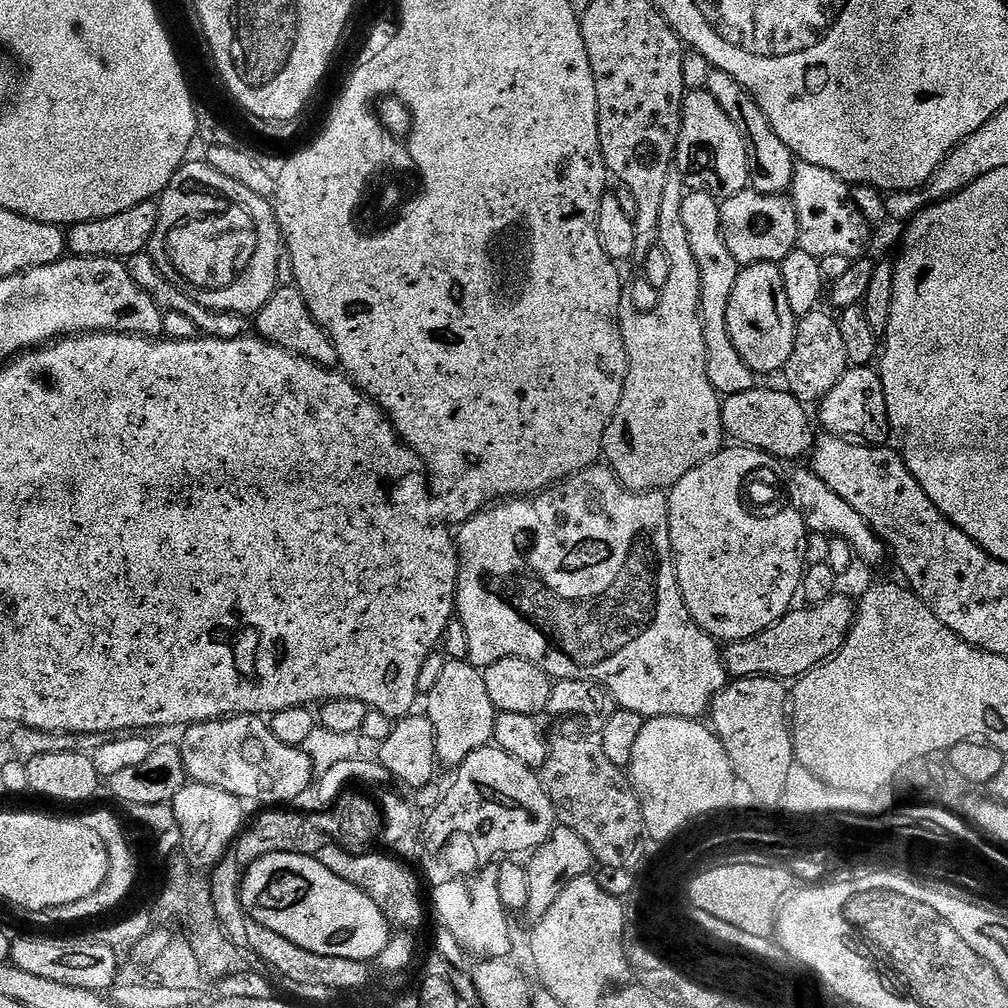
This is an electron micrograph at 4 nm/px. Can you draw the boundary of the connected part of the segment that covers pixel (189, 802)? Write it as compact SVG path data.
M186 782L178 790L178 794L174 794L171 805L177 818L178 829L181 830L183 847L192 851L188 860L196 868L213 869L233 845L232 839L236 835L237 839L245 827L243 826L245 801L214 786Z

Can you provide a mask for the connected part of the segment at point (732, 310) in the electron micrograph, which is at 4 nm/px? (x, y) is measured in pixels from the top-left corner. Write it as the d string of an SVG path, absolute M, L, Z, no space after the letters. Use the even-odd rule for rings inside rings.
M749 264L741 267L730 304L726 310L726 326L734 350L742 354L742 362L757 374L779 373L794 350L798 318L786 302L786 286L782 286L779 264Z

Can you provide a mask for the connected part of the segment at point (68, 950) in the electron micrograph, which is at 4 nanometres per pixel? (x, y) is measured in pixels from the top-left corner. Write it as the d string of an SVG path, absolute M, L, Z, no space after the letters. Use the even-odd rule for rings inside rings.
M16 936L12 941L10 963L18 966L18 970L26 970L29 974L39 974L41 978L50 978L54 982L66 982L66 986L82 986L82 990L107 993L117 983L116 971L120 966L116 962L117 949L103 945L94 938L88 940L71 940L68 936Z

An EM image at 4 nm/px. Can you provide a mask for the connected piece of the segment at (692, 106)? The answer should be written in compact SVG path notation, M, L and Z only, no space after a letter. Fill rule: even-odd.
M692 90L684 97L674 164L690 177L691 183L696 183L693 185L697 189L711 192L717 198L733 196L749 187L746 142L738 126L730 122L722 106L706 90Z

